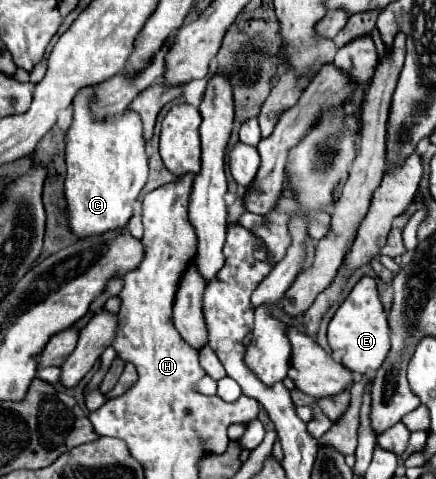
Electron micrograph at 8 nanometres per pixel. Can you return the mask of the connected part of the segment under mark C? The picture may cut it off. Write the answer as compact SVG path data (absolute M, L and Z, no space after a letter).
M84 87L80 95L76 95L72 107L74 107L74 117L72 125L66 131L66 201L68 201L68 215L70 215L70 229L78 237L88 237L88 235L100 235L110 229L120 229L126 227L128 219L132 217L134 211L134 201L138 199L142 187L148 181L148 155L146 155L146 139L142 133L142 121L136 111L130 107L124 109L120 115L106 117L106 119L96 119L92 115L90 103L94 101L96 87Z

